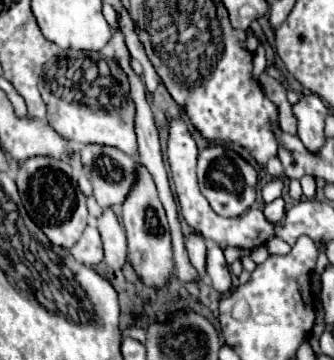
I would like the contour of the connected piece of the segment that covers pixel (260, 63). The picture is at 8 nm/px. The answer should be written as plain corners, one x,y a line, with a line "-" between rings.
259,42
256,53
256,59
254,59
254,69
252,74
254,74
254,80
264,72
266,68
266,55
265,55
265,49
263,45

